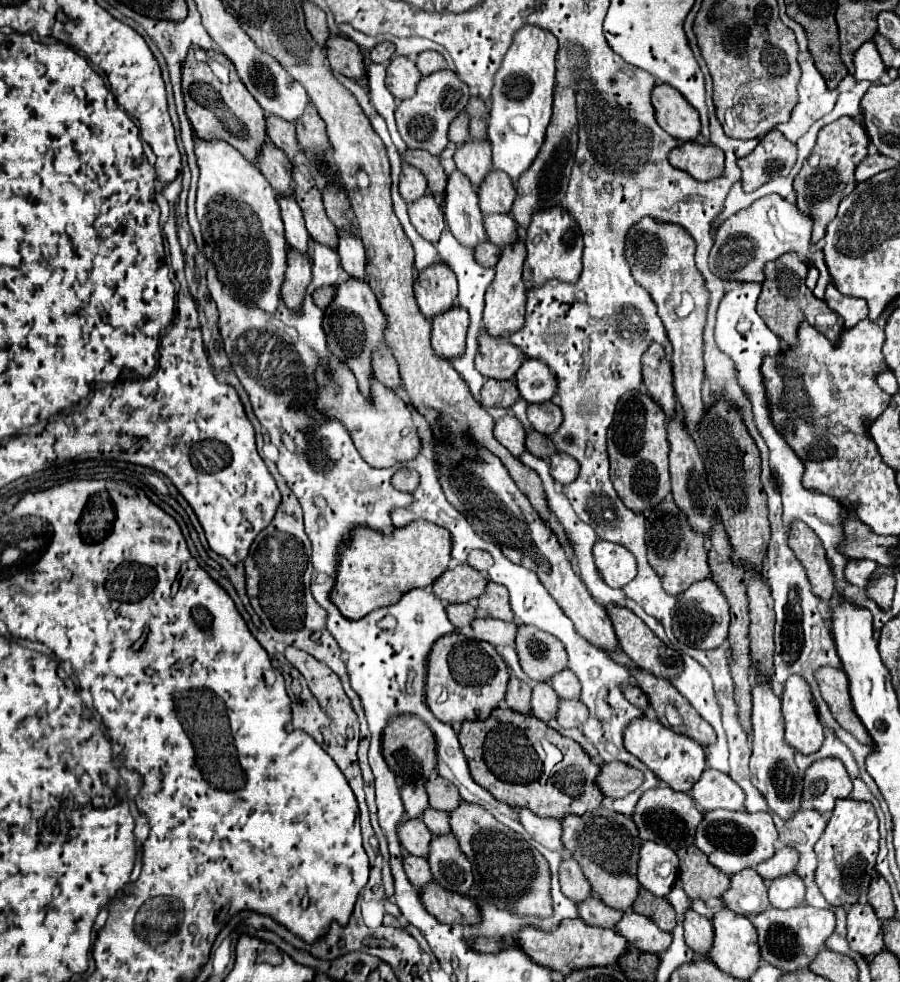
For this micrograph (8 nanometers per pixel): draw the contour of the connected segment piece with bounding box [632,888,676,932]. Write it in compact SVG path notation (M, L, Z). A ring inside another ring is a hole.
M638 890L638 898L632 906L634 912L650 918L656 926L660 926L660 930L672 932L676 926L676 912L670 906L670 902L666 898L658 898L654 894L650 894L648 890Z

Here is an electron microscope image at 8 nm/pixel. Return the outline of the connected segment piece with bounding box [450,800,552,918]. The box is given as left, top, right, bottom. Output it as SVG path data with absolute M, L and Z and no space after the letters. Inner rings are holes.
M464 800L450 812L450 828L458 838L460 850L466 854L466 858L470 858L474 884L480 888L484 898L490 898L490 902L494 902L498 908L506 908L520 916L542 918L552 914L548 862L530 842L512 832L508 826L500 824L480 804L470 804Z

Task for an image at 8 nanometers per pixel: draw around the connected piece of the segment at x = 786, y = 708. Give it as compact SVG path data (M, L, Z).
M790 676L782 694L782 716L786 724L786 742L802 752L814 754L824 742L824 728L818 718L814 698L806 682Z

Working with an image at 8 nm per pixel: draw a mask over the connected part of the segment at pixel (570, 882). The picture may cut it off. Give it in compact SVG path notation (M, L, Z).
M566 856L560 864L560 888L562 888L562 894L576 904L590 898L590 892L592 892L578 862L574 862L574 858L570 856Z

